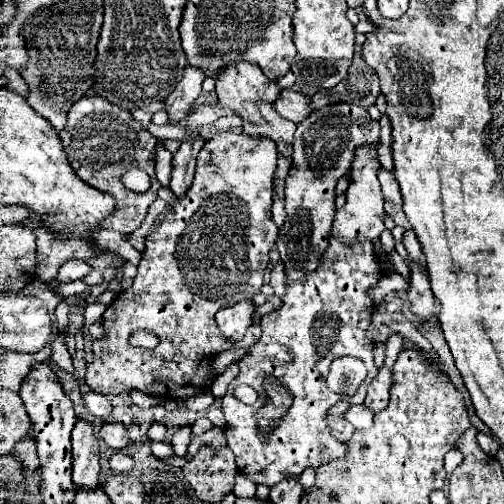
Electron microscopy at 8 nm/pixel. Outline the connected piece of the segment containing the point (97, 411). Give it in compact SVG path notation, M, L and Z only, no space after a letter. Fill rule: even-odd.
M90 392L84 396L84 404L86 408L90 408L90 412L96 416L96 418L102 418L106 420L110 414L112 414L112 404L106 396L100 396L96 392Z

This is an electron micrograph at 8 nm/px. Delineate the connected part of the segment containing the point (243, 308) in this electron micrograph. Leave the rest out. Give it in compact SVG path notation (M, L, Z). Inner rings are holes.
M242 300L216 314L216 324L228 342L238 342L244 338L244 332L252 324L250 318L252 312L254 312L252 300Z

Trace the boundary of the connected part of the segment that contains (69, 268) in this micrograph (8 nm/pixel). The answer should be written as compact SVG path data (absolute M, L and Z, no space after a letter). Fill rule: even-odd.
M66 260L60 270L56 280L58 282L72 282L72 280L82 280L92 268L84 260Z

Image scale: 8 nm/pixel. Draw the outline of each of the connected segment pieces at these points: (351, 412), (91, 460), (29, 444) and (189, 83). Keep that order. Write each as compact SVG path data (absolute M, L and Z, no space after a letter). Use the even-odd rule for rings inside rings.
M350 406L344 412L344 420L350 422L354 428L370 428L372 426L372 412L366 406Z
M78 418L72 430L72 480L76 486L96 486L100 476L100 446L94 436L94 424Z
M28 434L28 438L20 440L20 444L16 444L16 448L12 448L12 454L24 464L26 470L36 470L38 468L38 456L36 456L34 436Z
M190 64L184 66L182 80L174 88L174 92L166 98L166 110L168 110L168 116L170 116L172 124L182 120L190 112L194 100L198 98L200 90L202 90L200 88L202 80L204 80L204 70L202 68L194 68Z

